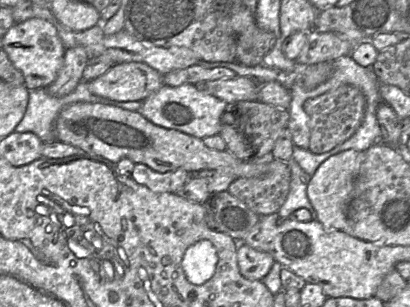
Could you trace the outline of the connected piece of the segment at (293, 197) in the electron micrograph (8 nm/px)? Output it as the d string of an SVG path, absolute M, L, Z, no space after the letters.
M293 158L287 163L291 169L290 190L278 214L281 217L288 218L296 210L305 208L312 214L313 219L315 219L316 211L307 196L308 184L312 176L307 174Z

